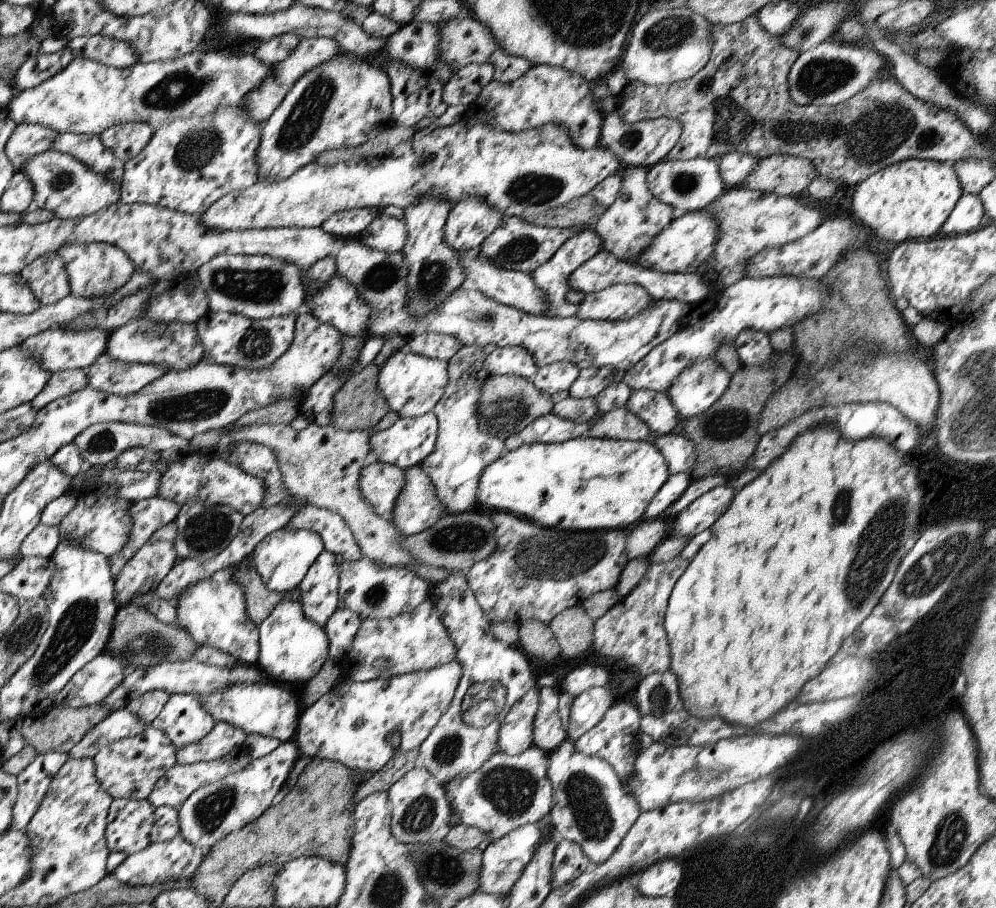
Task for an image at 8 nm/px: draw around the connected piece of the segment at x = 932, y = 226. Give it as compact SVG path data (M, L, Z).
M906 159L884 167L854 187L852 212L876 238L886 242L932 238L942 228L958 199L961 184L951 163L930 159Z

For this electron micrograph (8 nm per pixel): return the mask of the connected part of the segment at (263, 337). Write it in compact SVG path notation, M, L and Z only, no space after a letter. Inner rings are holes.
M209 311L196 322L199 340L204 349L202 359L250 371L266 369L292 344L296 319L297 314L294 313L255 321L243 314Z

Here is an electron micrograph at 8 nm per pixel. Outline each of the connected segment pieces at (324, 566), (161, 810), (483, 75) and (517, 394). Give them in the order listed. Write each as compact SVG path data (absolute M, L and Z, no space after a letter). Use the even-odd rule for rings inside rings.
M325 548L299 584L299 596L305 616L321 627L338 606L339 568L337 555Z
M116 799L110 805L105 839L109 852L126 852L131 855L154 843L163 843L172 840L179 834L178 810L171 806L155 807L148 799L141 801L127 801Z
M472 63L452 73L443 85L443 102L469 108L484 86L493 80L494 71L490 63Z
M490 375L482 383L477 415L479 429L491 436L506 438L520 432L541 416L550 414L553 406L551 395L539 391L530 378L514 375Z

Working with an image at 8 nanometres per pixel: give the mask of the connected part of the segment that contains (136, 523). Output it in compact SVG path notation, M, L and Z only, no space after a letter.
M152 497L130 504L129 515L132 519L132 528L129 541L118 553L107 557L114 580L124 565L135 555L135 552L150 540L154 532L176 520L180 509L181 505L177 502L160 497Z

